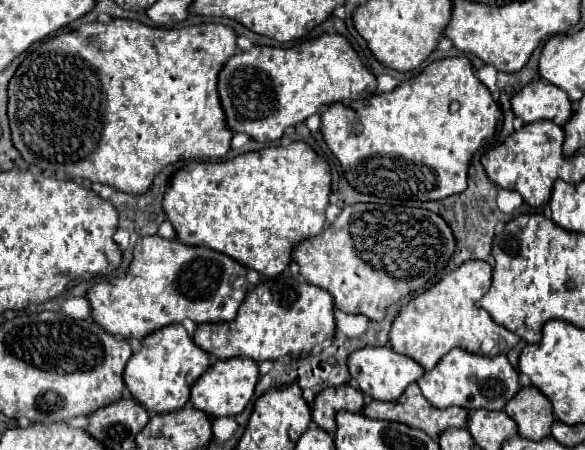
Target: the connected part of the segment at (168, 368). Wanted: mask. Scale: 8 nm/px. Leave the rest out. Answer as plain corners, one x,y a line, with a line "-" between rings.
173,323
149,333
143,339
141,349
135,351
135,355
125,365
123,381
131,397
139,405
143,405
149,411
149,415
169,413
181,409
189,401
191,385
195,383
197,375
203,375
203,371
209,365
211,365
209,355
193,343
191,335
185,331
181,323
179,325

